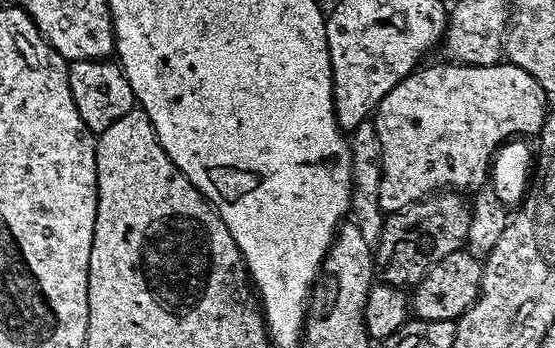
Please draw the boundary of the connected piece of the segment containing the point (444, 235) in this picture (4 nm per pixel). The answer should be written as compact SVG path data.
M437 192L385 217L382 236L374 248L375 273L383 285L411 288L434 264L446 260L450 252L467 243L472 206L464 198L467 197L460 192Z

